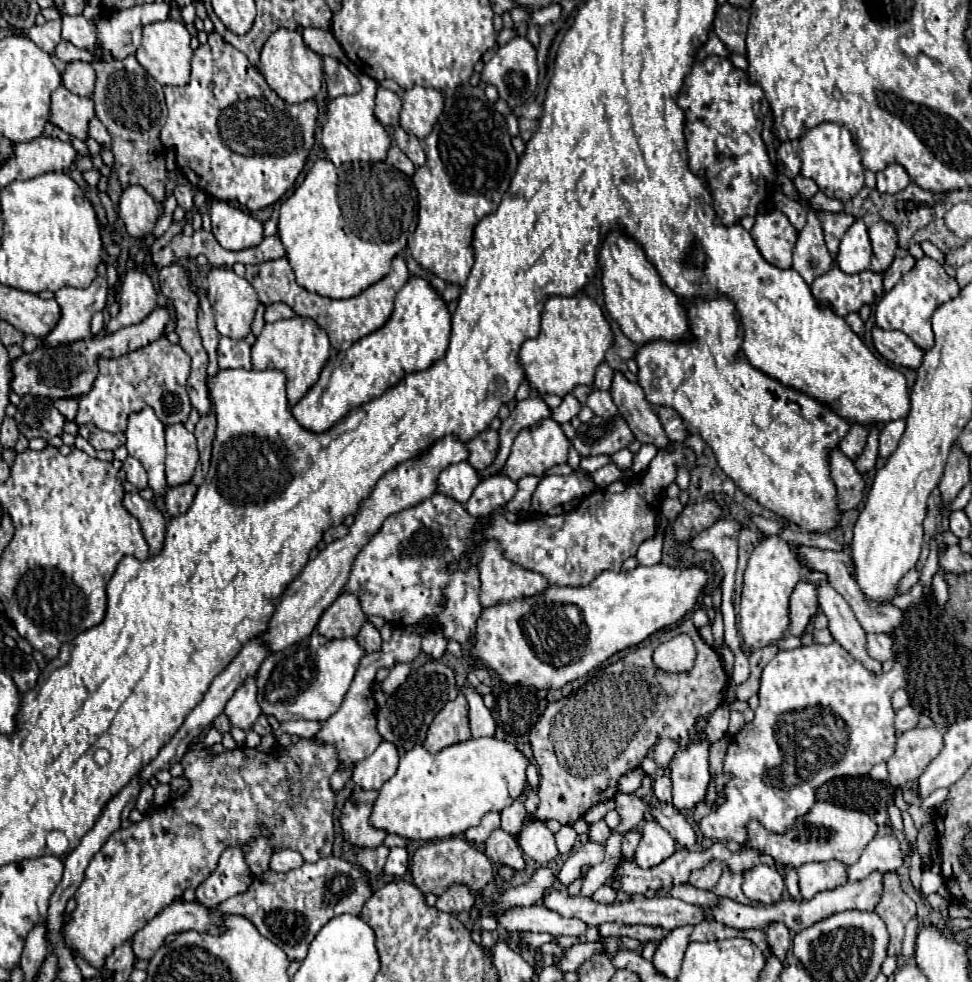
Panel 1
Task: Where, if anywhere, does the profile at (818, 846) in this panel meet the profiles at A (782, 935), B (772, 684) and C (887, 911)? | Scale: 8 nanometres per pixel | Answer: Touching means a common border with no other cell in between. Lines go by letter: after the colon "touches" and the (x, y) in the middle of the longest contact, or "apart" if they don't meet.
A: apart
B: touches (770, 830)
C: apart

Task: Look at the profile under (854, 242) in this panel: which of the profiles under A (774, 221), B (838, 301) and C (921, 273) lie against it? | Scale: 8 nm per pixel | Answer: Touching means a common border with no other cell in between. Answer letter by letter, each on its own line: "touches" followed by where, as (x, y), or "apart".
A: apart
B: touches (847, 272)
C: apart

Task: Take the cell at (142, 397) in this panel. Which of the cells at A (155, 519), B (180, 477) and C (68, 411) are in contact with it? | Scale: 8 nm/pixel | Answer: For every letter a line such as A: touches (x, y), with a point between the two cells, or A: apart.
A: apart
B: touches (174, 424)
C: touches (77, 409)

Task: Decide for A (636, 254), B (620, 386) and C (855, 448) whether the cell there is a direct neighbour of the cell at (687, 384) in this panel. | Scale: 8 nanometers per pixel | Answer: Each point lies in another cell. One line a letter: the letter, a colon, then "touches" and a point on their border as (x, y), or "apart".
A: touches (678, 340)
B: touches (645, 395)
C: touches (844, 436)

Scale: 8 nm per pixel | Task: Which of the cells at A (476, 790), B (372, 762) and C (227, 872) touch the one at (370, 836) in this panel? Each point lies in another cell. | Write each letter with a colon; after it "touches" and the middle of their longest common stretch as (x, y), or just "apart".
A: touches (371, 813)
B: touches (367, 789)
C: apart

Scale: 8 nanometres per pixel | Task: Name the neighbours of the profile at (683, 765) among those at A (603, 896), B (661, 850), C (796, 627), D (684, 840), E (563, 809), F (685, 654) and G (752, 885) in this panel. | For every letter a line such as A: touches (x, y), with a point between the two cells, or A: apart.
A: apart
B: apart
C: apart
D: touches (677, 808)
E: touches (691, 743)
F: apart
G: apart

